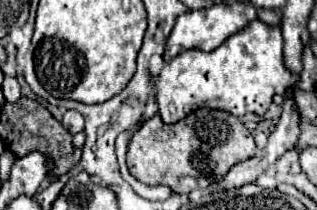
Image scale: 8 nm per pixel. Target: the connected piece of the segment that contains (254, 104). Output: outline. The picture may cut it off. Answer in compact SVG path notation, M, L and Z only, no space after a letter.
M255 19L209 53L189 49L167 63L155 85L159 107L157 113L167 125L185 119L185 115L201 107L227 111L239 119L247 113L265 115L273 103L273 95L285 95L287 89L295 87L297 83L299 77L287 71L283 65L281 29L269 27Z

